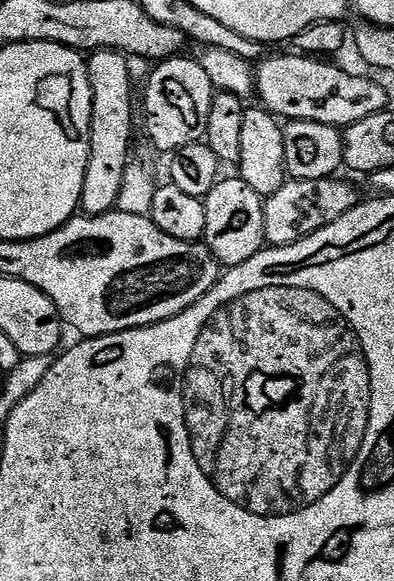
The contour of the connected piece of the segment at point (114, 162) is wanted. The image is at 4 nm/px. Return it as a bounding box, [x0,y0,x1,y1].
[79,51,138,215]

